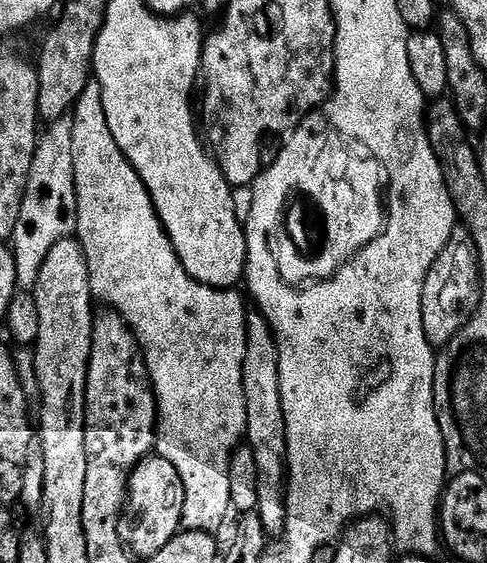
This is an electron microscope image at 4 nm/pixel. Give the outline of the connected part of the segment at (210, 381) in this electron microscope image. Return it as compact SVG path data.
M91 79L86 84L72 110L72 120L72 159L78 204L76 240L86 256L90 290L95 302L102 304L103 301L106 304L103 306L122 316L146 360L150 385L158 398L156 453L176 467L176 475L180 475L180 483L184 483L182 529L217 534L226 516L232 513L228 491L230 460L246 435L244 351L248 306L237 288L213 289L201 285L184 271L140 175L136 175L124 151L116 147L112 131L108 131L98 81Z

